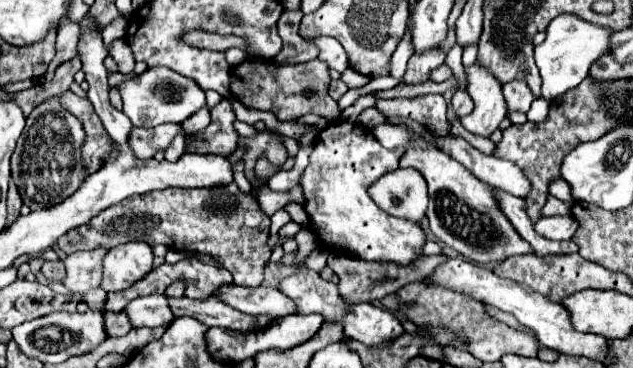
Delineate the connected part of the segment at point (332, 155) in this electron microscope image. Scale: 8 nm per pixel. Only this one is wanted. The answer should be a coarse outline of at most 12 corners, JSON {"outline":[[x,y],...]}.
{"outline":[[360,124],[318,134],[300,176],[328,252],[410,266],[426,234],[368,186],[398,168]]}

